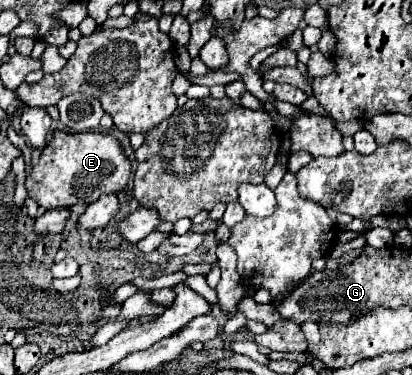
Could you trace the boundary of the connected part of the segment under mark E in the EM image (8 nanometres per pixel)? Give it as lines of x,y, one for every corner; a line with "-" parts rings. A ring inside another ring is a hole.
55,130
51,140
39,154
37,164
29,172
25,188
27,196
45,210
71,208
75,204
91,204
101,194
125,190
129,174
131,164
113,136
105,136
99,132
67,134

